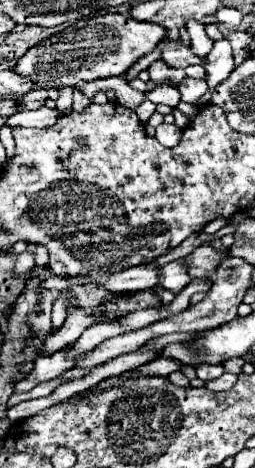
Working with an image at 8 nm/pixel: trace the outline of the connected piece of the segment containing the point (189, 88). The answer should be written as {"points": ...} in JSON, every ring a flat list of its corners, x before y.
{"points":[[187,76,178,83,178,91,180,91,182,101,192,103,192,105,196,105,200,101,200,97,206,93,207,89,208,85,205,80,198,80]]}

